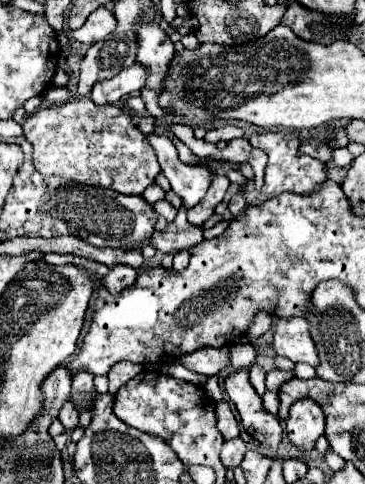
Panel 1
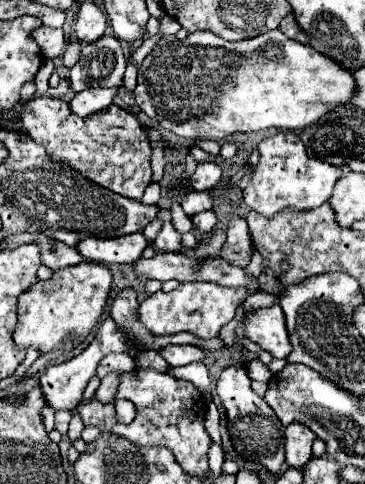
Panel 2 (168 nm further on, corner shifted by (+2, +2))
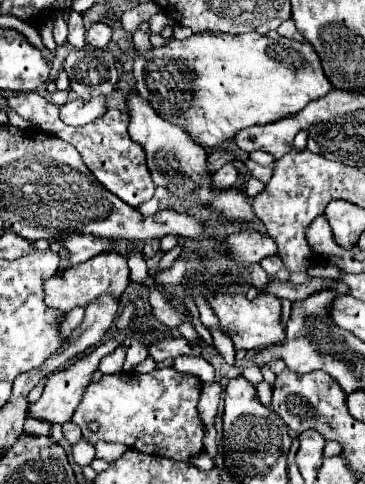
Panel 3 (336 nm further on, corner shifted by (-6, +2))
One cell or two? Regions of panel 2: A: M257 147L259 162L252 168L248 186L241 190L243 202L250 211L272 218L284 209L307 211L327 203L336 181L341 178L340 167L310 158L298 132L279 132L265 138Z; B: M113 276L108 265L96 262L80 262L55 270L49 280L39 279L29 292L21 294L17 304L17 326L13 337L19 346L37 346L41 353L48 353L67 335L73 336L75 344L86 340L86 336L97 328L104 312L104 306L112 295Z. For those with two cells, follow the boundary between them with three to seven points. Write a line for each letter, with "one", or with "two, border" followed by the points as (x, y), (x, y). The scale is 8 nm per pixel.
A: one
B: one

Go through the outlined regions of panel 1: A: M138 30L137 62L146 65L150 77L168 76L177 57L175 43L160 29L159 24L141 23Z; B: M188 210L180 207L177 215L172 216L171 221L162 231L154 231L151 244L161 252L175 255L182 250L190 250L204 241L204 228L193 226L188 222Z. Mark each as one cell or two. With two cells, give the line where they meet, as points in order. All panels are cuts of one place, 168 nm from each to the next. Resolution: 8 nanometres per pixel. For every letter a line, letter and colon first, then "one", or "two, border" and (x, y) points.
A: one
B: one

